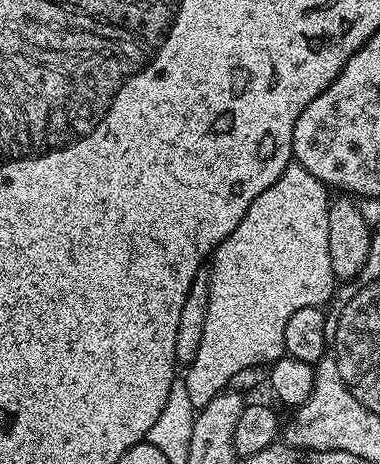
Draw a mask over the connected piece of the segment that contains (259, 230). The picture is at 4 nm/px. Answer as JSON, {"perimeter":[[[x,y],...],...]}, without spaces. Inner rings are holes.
{"perimeter":[[[289,163],[280,178],[250,203],[242,223],[212,252],[206,327],[202,327],[198,355],[182,377],[197,411],[225,392],[239,373],[285,356],[283,332],[296,311],[331,302],[338,282],[330,267],[327,192],[324,182],[310,171]]]}

